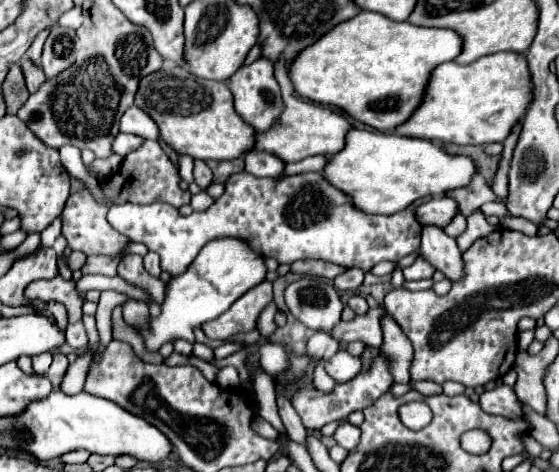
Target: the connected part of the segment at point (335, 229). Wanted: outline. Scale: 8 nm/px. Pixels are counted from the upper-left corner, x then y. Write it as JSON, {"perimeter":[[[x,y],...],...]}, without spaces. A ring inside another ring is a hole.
{"perimeter":[[[246,171],[232,175],[226,181],[226,191],[222,197],[216,199],[214,209],[208,209],[204,213],[192,213],[188,217],[182,217],[176,207],[164,203],[164,201],[154,201],[150,205],[116,205],[108,213],[108,223],[130,237],[132,241],[144,243],[150,251],[156,251],[160,255],[160,265],[164,271],[170,275],[182,273],[200,253],[200,249],[210,243],[212,239],[222,239],[222,237],[236,237],[242,239],[252,251],[264,255],[264,257],[274,257],[278,263],[292,263],[296,259],[324,259],[336,265],[342,265],[346,269],[358,267],[362,271],[370,271],[376,263],[380,261],[400,261],[402,257],[414,253],[420,245],[420,223],[414,217],[414,209],[432,197],[418,199],[412,207],[404,209],[404,213],[394,213],[394,215],[366,215],[360,213],[358,209],[352,209],[348,197],[340,193],[338,189],[332,189],[320,173],[302,173],[296,177],[284,177],[284,179],[258,179],[248,175]],[[238,175],[244,175],[242,181],[238,181]]]}

